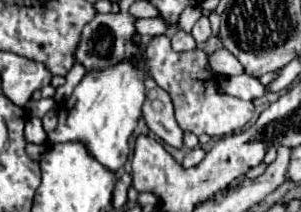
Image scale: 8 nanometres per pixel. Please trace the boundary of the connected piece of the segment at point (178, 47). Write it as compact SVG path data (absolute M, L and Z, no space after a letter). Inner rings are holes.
M181 28L177 30L177 34L171 38L171 46L175 52L183 52L183 50L195 50L197 48L197 42L193 40L191 34L183 32Z

